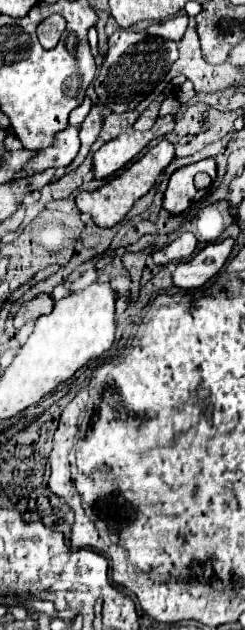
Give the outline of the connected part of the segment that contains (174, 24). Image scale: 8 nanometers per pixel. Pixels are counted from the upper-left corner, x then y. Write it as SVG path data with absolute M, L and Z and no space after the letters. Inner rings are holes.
M172 16L168 20L162 20L162 22L154 22L146 28L148 34L152 36L160 36L160 38L168 38L168 40L180 40L186 32L186 26L188 26L188 16Z

